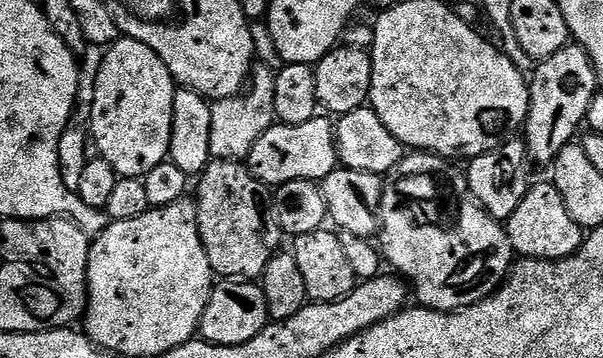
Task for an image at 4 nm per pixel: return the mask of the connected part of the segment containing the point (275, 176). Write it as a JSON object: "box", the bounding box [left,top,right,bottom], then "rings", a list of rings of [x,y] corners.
{"box":[246,116,338,188],"rings":[[[317,116],[306,120],[306,124],[274,124],[254,144],[246,162],[259,182],[263,182],[269,188],[294,180],[319,183],[338,168],[333,119],[328,116]]]}

